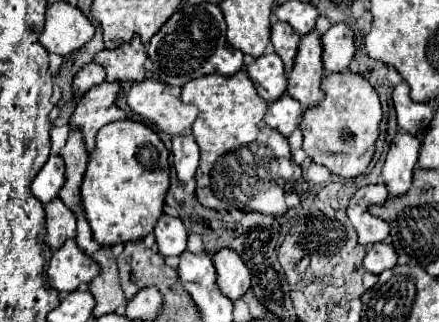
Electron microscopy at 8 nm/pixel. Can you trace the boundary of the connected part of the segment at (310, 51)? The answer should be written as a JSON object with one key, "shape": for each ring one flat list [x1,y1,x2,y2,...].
{"shape":[[311,31,301,39,299,53,295,57,295,67,289,75,289,87,287,93,297,99,303,109,315,107,323,101,321,91,321,77,323,77,323,65,321,65,321,41,319,33]]}

